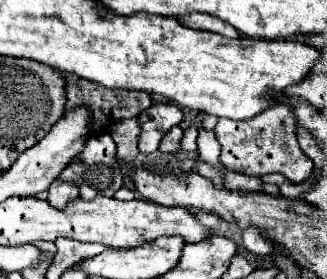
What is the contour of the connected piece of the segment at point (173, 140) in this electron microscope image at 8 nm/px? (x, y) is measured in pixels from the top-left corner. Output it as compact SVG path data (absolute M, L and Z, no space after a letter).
M173 127L165 139L161 141L161 147L159 151L165 153L165 155L175 155L181 151L181 139L183 139L183 129L181 127Z

